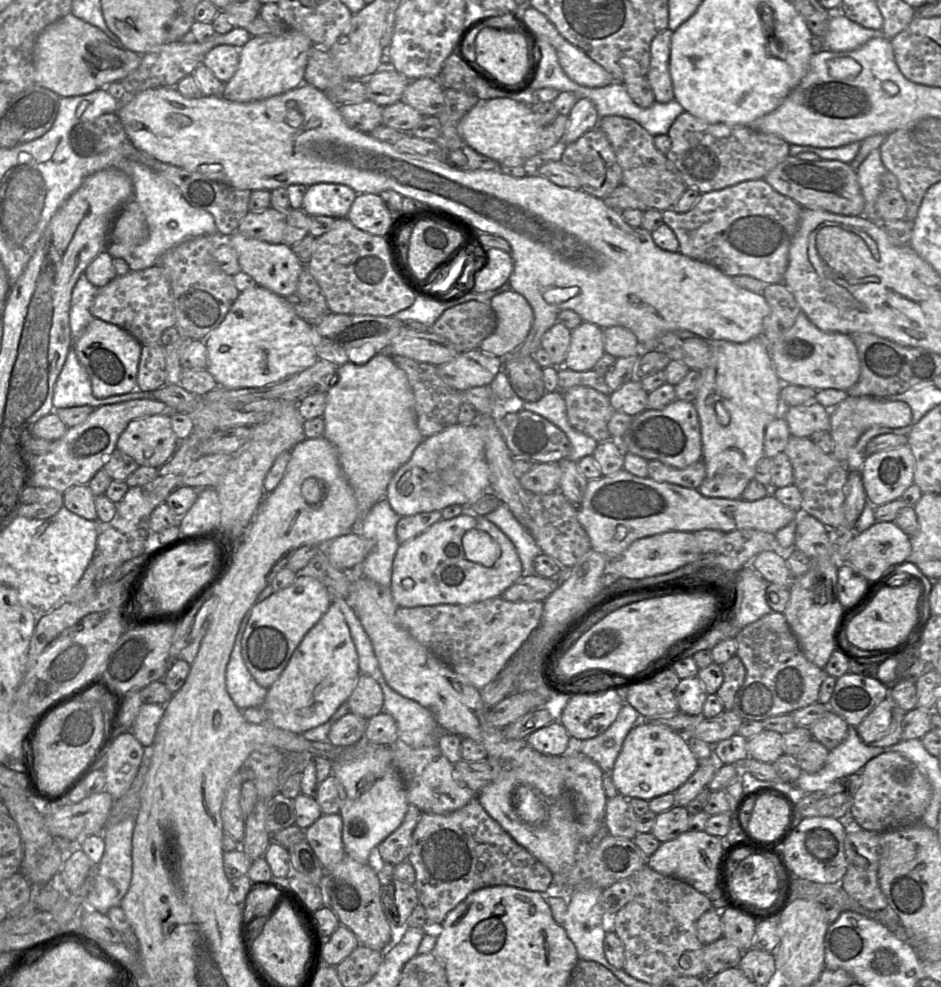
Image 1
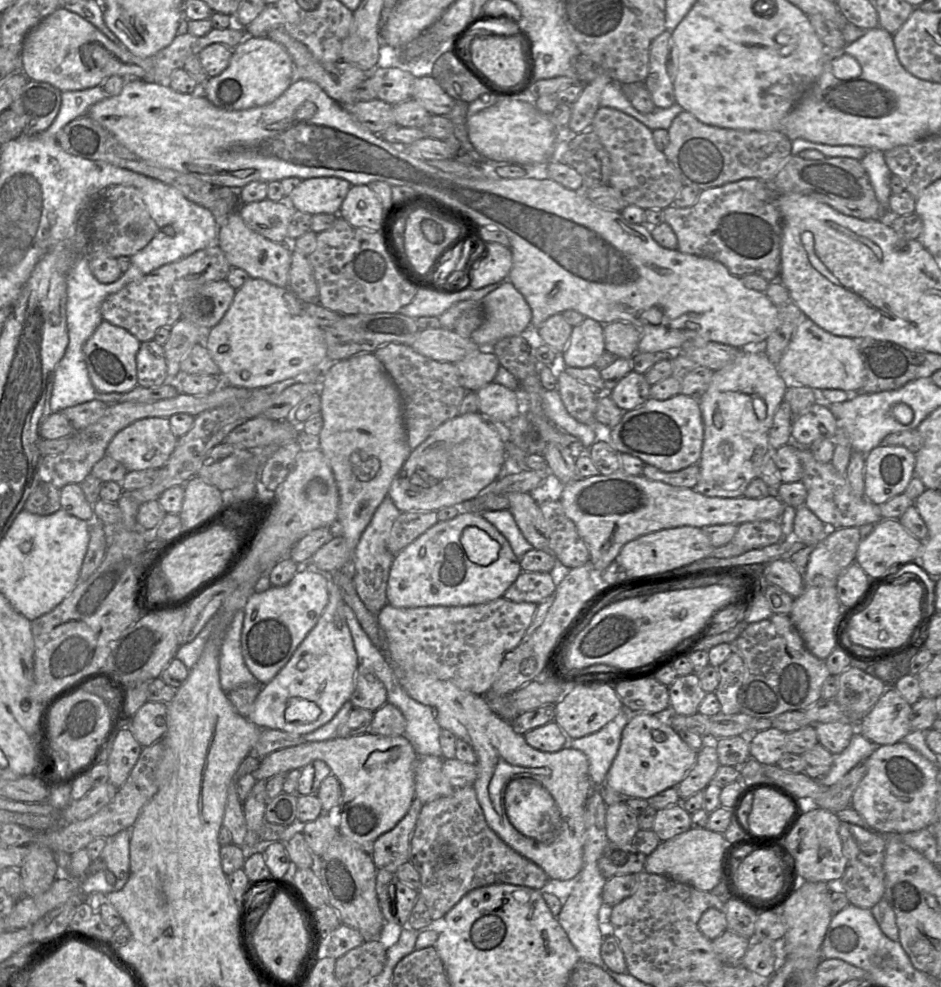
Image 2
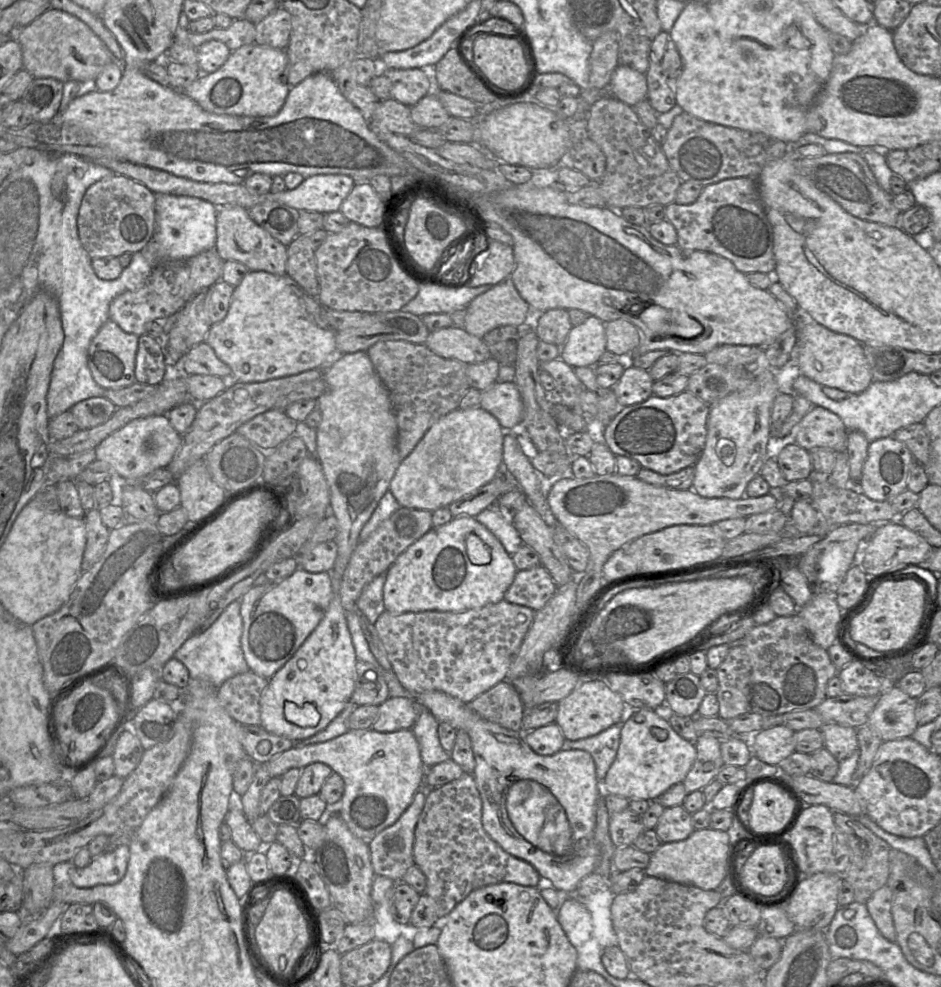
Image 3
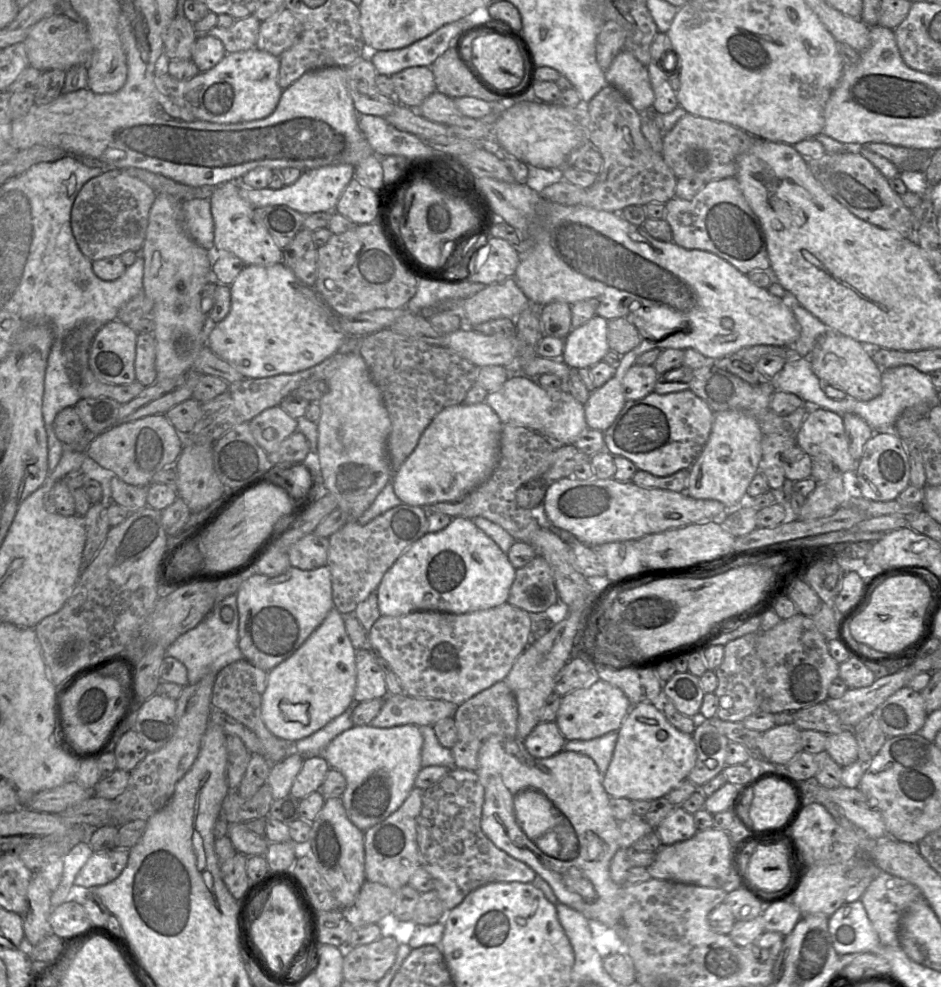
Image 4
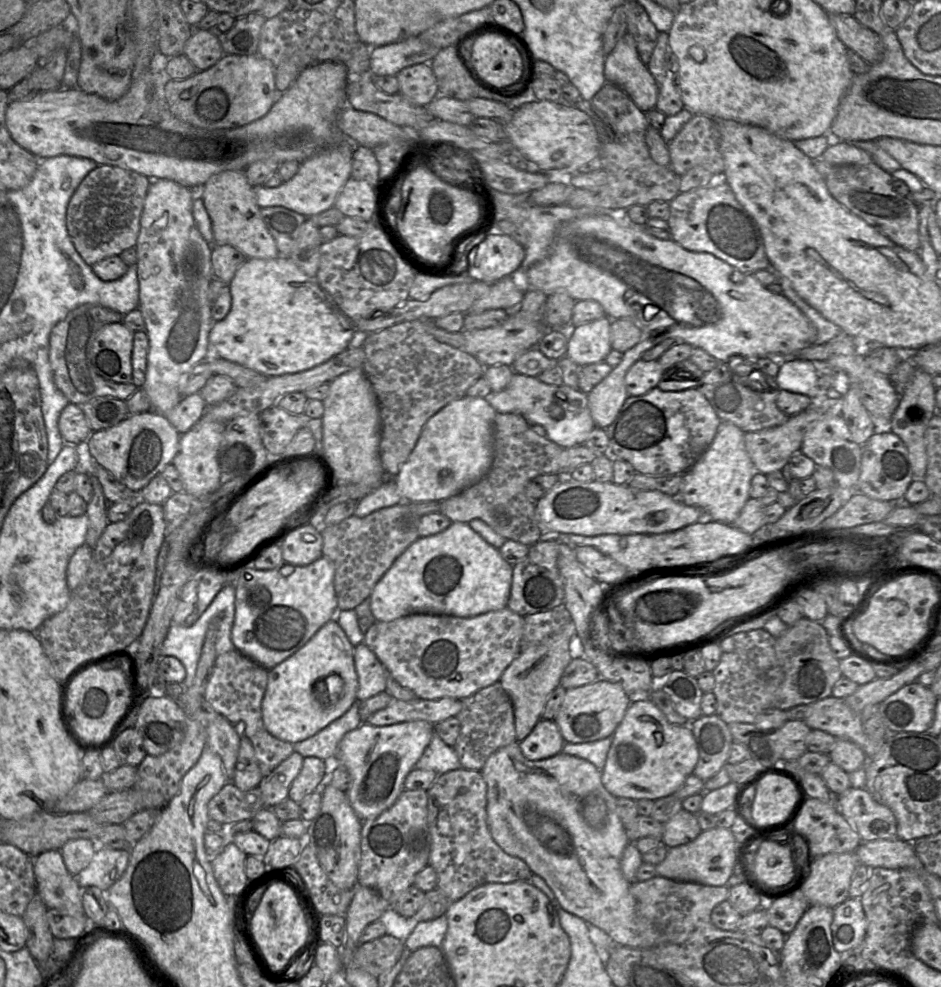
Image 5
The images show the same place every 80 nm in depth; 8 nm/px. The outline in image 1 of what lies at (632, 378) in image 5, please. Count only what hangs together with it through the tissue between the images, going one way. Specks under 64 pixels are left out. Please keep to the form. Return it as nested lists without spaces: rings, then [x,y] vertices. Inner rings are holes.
[[[632,379],[609,396],[615,411],[635,416],[647,408],[648,394],[639,379]]]

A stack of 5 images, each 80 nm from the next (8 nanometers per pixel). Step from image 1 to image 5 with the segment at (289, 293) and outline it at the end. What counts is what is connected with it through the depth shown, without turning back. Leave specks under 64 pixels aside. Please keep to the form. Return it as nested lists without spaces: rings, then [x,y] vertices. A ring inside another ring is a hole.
[[[226,170],[211,176],[198,189],[198,194],[203,199],[211,220],[214,237],[213,245],[231,245],[243,253],[247,259],[273,259],[279,255],[275,240],[269,233],[261,216],[261,208],[257,204],[254,187],[247,181],[244,170]]]

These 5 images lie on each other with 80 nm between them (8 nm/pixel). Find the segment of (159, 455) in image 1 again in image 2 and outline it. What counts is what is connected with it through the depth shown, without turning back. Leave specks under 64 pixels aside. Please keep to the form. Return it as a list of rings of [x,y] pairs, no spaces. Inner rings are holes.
[[[143,418],[129,424],[112,438],[106,448],[106,456],[121,463],[128,472],[159,469],[170,458],[177,441],[178,438],[173,433],[168,418]]]

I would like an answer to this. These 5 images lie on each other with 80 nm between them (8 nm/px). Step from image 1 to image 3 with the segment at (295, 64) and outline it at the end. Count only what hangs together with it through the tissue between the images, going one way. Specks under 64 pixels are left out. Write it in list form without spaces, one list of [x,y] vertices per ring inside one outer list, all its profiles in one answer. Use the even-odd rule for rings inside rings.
[[[252,43],[233,51],[217,71],[201,74],[183,91],[204,110],[218,115],[274,116],[283,106],[290,90],[286,82],[285,50]]]

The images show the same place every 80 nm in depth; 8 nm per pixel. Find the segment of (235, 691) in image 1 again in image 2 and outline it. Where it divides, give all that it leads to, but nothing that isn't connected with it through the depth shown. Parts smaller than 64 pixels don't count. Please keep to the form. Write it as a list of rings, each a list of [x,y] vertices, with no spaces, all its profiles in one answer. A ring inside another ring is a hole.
[[[244,610],[235,612],[223,638],[219,654],[219,682],[224,692],[242,685],[258,683],[247,668],[241,653],[240,635]]]

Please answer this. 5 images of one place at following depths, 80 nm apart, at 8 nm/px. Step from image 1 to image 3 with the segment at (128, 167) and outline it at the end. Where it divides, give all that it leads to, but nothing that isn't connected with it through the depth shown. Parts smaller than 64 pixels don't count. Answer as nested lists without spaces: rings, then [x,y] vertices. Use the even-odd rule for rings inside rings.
[[[155,194],[156,230],[140,253],[152,268],[175,263],[215,249],[217,208],[211,202],[191,196]]]

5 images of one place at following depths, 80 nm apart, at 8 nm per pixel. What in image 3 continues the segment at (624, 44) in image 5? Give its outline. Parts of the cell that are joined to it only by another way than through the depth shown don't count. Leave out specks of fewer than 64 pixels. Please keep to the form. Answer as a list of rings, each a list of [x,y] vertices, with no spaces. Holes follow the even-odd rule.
[[[618,65],[615,68],[608,90],[605,91],[605,94],[611,94],[631,107],[646,99],[647,93],[646,74],[626,65]]]

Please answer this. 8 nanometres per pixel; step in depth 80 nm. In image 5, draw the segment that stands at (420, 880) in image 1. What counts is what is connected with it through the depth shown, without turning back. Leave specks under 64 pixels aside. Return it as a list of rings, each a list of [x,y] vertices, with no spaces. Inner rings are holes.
[[[460,768],[439,774],[427,793],[428,824],[431,834],[429,865],[437,873],[437,888],[443,891],[452,902],[488,883],[512,883],[530,880],[533,873],[529,866],[523,860],[503,851],[491,835],[487,821],[487,784],[480,771]]]

